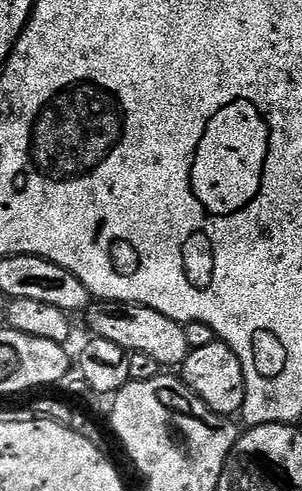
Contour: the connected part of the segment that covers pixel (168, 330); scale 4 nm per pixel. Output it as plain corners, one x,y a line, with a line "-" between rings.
96,301
89,306
86,318
95,338
114,341
114,345
129,353
146,353
154,357
161,368
176,369
186,361
190,348
186,341
184,324
166,317
166,313
158,313
158,309
150,309
142,303

